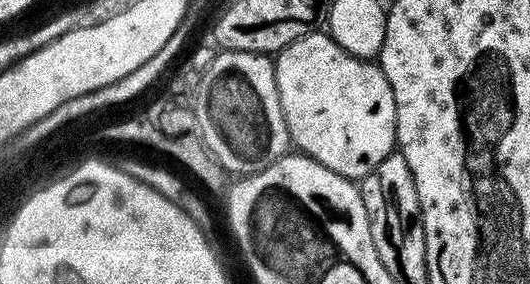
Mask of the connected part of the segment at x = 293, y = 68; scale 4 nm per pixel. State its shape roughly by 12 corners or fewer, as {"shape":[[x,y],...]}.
{"shape":[[311,30],[274,56],[291,142],[362,181],[396,150],[378,62]]}

